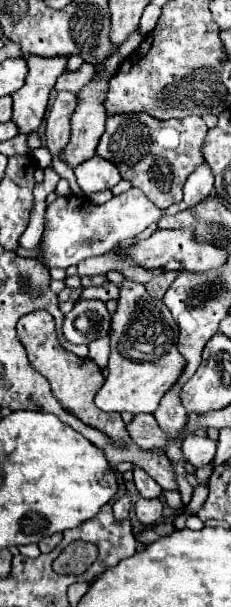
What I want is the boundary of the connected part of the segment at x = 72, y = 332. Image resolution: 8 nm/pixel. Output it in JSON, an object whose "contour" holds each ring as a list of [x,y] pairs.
{"contour":[[[81,299],[65,315],[63,335],[69,343],[89,345],[93,339],[105,337],[109,333],[109,321],[111,315],[103,301]]]}

